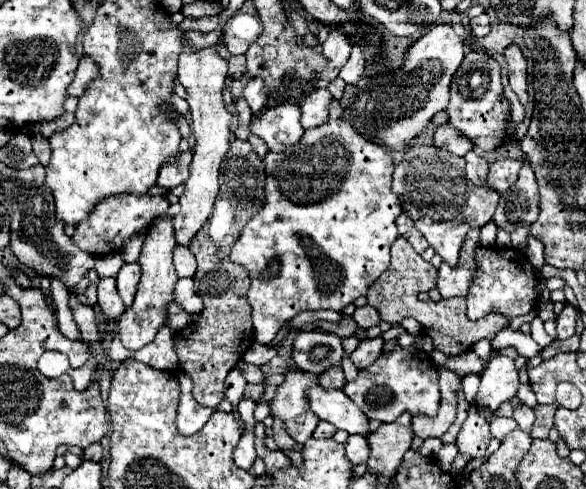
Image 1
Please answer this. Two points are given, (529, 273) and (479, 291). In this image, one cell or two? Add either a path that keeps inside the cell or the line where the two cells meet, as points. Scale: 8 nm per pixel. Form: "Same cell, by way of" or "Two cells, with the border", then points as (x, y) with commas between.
Same cell, by way of (498, 295)

